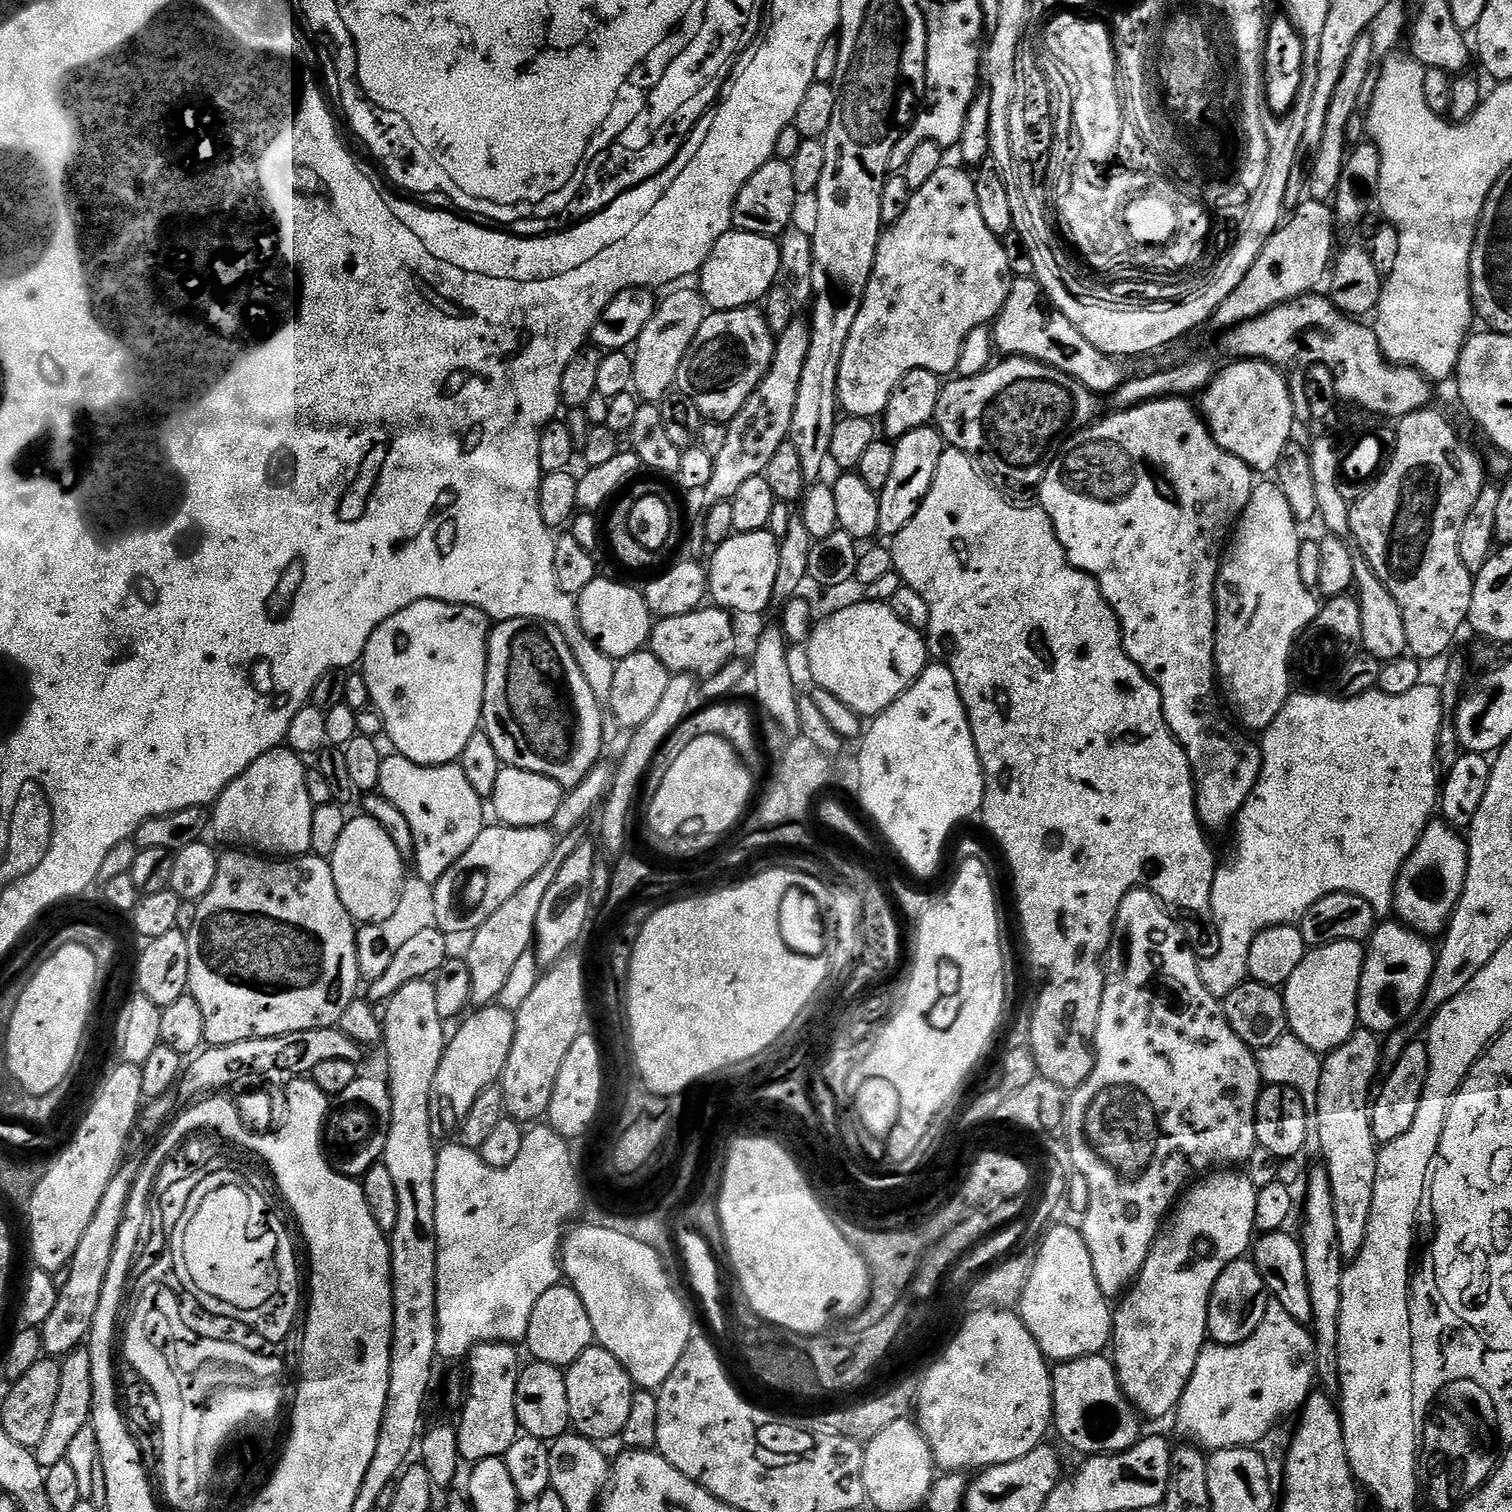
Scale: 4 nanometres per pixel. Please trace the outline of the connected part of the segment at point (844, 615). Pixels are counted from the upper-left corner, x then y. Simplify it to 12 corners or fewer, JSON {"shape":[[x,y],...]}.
{"shape":[[884,602],[825,616],[806,641],[812,684],[862,718],[930,663]]}

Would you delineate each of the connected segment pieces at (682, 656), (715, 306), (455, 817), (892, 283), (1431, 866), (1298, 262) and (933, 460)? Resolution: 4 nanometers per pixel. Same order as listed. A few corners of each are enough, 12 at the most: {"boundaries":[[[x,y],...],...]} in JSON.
{"boundaries":[[[733,613],[657,619],[650,651],[707,678],[735,657]],[[729,230],[698,273],[709,309],[763,301],[780,275],[773,237]],[[385,755],[378,792],[402,810],[434,886],[474,846],[486,804],[459,763]],[[945,166],[881,231],[838,366],[883,417],[951,377],[1008,297],[973,173]],[[1430,822],[1396,879],[1395,915],[1439,937],[1468,869],[1465,837]],[[1308,198],[1210,319],[1299,300],[1334,259],[1333,209]],[[940,429],[910,430],[878,493],[879,535],[918,514],[946,445]]]}

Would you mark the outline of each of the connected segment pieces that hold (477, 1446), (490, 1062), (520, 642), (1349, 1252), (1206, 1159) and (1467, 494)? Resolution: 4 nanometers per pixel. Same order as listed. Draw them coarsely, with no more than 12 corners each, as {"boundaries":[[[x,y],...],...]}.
{"boundaries":[[[510,1344],[466,1357],[461,1461],[502,1458],[521,1435]],[[483,1005],[451,1035],[431,1083],[438,1142],[499,1079],[515,1015]],[[499,621],[482,731],[501,765],[578,786],[601,708],[565,631]],[[1360,1026],[1323,1057],[1319,1155],[1341,1257],[1374,1202],[1381,1037]],[[1118,906],[1063,1131],[1098,1290],[1258,1147],[1256,1052],[1181,921]],[[1435,407],[1399,417],[1350,504],[1408,652],[1447,657],[1486,464]]]}

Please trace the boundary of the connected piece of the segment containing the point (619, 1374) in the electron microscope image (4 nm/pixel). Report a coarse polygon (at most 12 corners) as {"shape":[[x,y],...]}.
{"shape":[[593,1346],[564,1372],[571,1427],[619,1437],[634,1385]]}

